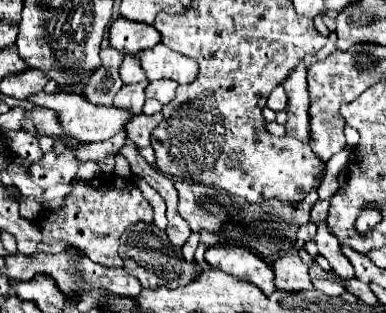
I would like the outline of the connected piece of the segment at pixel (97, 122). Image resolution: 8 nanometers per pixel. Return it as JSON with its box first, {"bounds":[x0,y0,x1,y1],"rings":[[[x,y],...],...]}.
{"bounds":[28,92,132,142],"rings":[[[38,92],[36,96],[30,96],[28,102],[36,104],[40,108],[54,110],[58,120],[60,120],[60,126],[64,128],[64,132],[68,136],[72,136],[72,138],[78,138],[80,142],[102,142],[102,140],[108,140],[120,128],[124,128],[126,122],[132,118],[132,114],[126,112],[126,110],[118,110],[114,106],[96,106],[96,104],[90,104],[88,100],[84,100],[78,94],[64,94],[64,92],[46,94],[46,92]]]}

